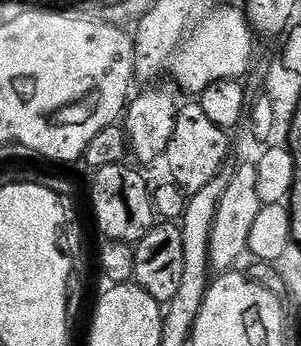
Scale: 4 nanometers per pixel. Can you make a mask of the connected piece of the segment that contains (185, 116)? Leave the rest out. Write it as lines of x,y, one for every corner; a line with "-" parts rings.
191,101
178,108
175,113
173,137
169,137
165,164
171,170
170,182
177,184
188,196
196,195
213,177
228,166
227,154
231,151
231,138
228,132
223,131
213,121
209,121
205,109
201,109
198,101

